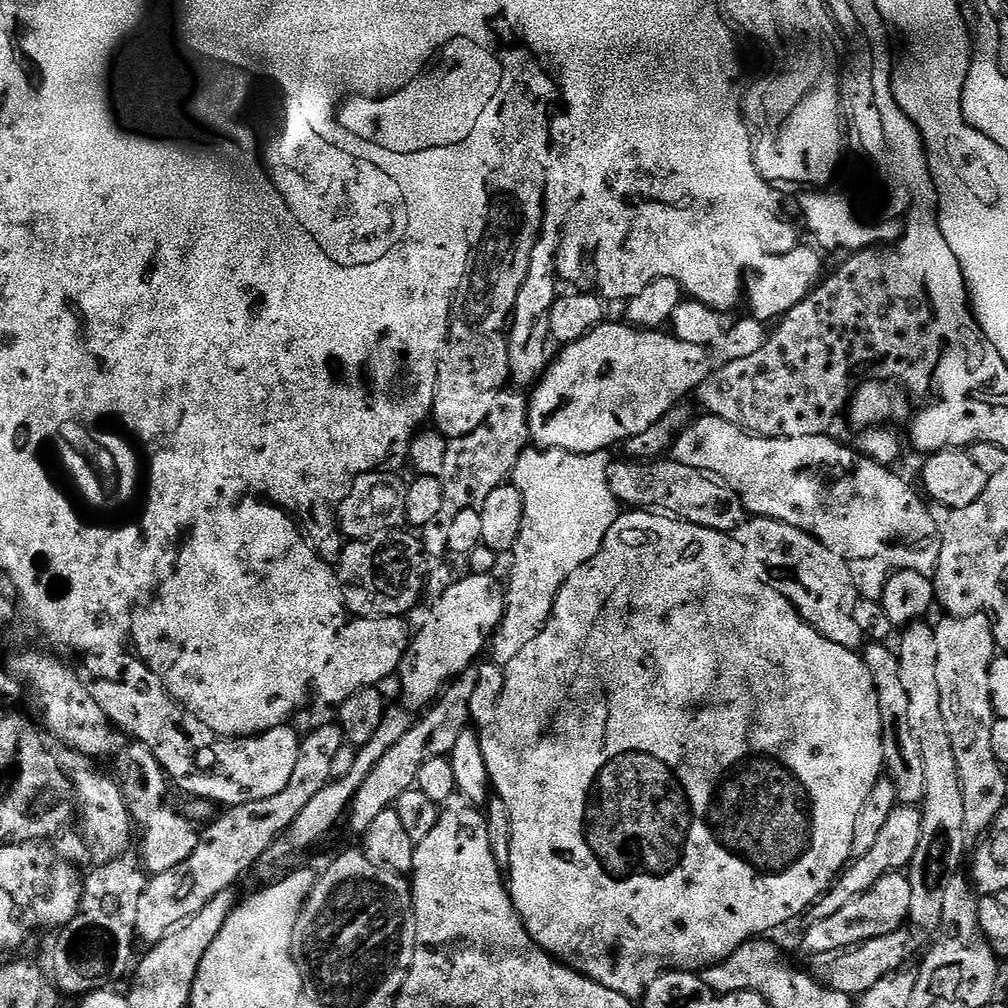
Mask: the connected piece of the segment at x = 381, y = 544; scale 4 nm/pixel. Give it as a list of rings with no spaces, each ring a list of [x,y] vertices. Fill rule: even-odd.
[[[397,530],[379,538],[345,543],[340,552],[336,577],[340,579],[345,609],[353,617],[403,617],[408,614],[404,612],[410,611],[419,602],[430,560],[424,554],[423,539],[411,534],[416,535],[408,530]]]

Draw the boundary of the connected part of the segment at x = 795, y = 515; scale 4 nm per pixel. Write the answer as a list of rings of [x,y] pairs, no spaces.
[[[704,414],[701,417],[701,420],[700,417],[693,419],[676,437],[670,449],[671,459],[730,485],[744,503],[745,513],[781,520],[798,530],[809,532],[814,539],[822,542],[822,546],[834,550],[834,554],[849,562],[879,557],[885,550],[901,542],[916,546],[931,541],[928,539],[937,535],[938,520],[936,524],[931,510],[924,505],[925,497],[919,491],[916,493],[898,473],[892,472],[896,470],[874,462],[855,447],[847,448],[832,436],[771,440],[744,432],[717,416]]]

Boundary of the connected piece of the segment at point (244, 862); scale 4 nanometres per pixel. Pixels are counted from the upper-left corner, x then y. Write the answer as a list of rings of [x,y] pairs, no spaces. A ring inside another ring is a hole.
[[[339,726],[314,729],[300,741],[294,774],[282,794],[274,794],[274,798],[258,802],[237,804],[221,811],[224,813],[221,816],[219,813],[205,827],[209,828],[199,833],[194,854],[190,854],[186,862],[173,870],[157,873],[149,881],[148,888],[138,902],[137,937],[146,941],[147,945],[157,944],[176,927],[200,913],[216,894],[231,889],[234,882],[256,863],[259,865],[269,846],[283,836],[290,822],[298,818],[298,813],[312,801],[314,794],[318,794],[318,790],[333,780],[334,758],[345,742],[344,732]]]

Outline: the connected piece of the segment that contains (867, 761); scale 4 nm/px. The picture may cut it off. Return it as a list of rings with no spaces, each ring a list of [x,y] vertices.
[[[628,510],[628,511],[625,511],[625,512],[624,512],[624,513],[623,513],[623,514],[622,514],[622,515],[621,515],[621,516],[619,516],[619,517],[618,517],[618,518],[617,518],[617,519],[616,519],[616,521],[615,521],[615,522],[614,522],[614,526],[610,526],[610,534],[606,534],[606,538],[605,538],[605,539],[604,539],[604,541],[603,541],[603,542],[602,542],[602,546],[601,546],[601,547],[600,547],[600,549],[599,549],[599,550],[598,550],[598,554],[594,554],[594,555],[593,555],[593,556],[592,556],[592,560],[591,560],[591,561],[590,561],[590,562],[586,562],[586,563],[585,563],[585,564],[584,564],[584,565],[582,565],[582,566],[581,566],[581,567],[580,567],[580,568],[579,568],[579,569],[578,569],[578,570],[574,570],[574,574],[570,574],[570,578],[569,578],[569,579],[568,579],[568,583],[567,583],[567,585],[566,585],[566,588],[567,588],[567,591],[568,591],[568,592],[569,592],[569,593],[570,593],[570,592],[571,592],[571,591],[572,591],[572,592],[576,592],[576,593],[574,593],[574,594],[573,594],[573,596],[572,596],[572,597],[570,597],[570,598],[569,598],[569,600],[568,600],[568,595],[569,595],[569,593],[568,593],[568,592],[567,592],[567,591],[563,591],[563,592],[560,592],[560,593],[559,593],[559,594],[558,594],[558,598],[557,598],[557,599],[556,599],[556,601],[555,601],[555,602],[554,602],[554,606],[553,606],[553,607],[552,607],[552,617],[551,617],[551,618],[550,618],[550,619],[549,619],[549,620],[548,620],[548,625],[547,625],[547,626],[545,626],[545,627],[544,627],[544,628],[543,628],[543,630],[542,630],[542,631],[540,631],[540,633],[539,633],[539,634],[538,634],[538,638],[534,638],[534,642],[530,642],[530,643],[528,643],[528,644],[527,644],[527,646],[525,646],[525,648],[523,648],[523,649],[522,649],[522,651],[521,651],[521,652],[520,652],[520,653],[519,653],[519,654],[517,654],[517,655],[516,655],[516,657],[515,657],[515,658],[514,658],[514,659],[512,659],[512,660],[511,660],[511,661],[510,661],[510,662],[509,662],[509,664],[505,664],[505,665],[503,665],[503,668],[502,668],[502,671],[503,671],[503,674],[504,674],[504,688],[503,688],[503,689],[501,689],[501,691],[500,691],[500,693],[499,693],[499,700],[498,700],[498,701],[497,701],[497,703],[496,703],[496,706],[495,706],[495,709],[494,709],[494,711],[493,711],[493,712],[492,712],[492,713],[491,713],[491,716],[492,716],[492,715],[493,715],[493,716],[492,716],[492,721],[490,721],[490,722],[489,722],[489,724],[488,724],[488,725],[486,725],[486,726],[485,726],[485,728],[482,728],[482,731],[481,731],[481,732],[480,732],[480,745],[481,745],[481,746],[482,746],[482,758],[486,758],[486,770],[487,770],[487,771],[488,771],[488,778],[489,778],[489,781],[490,781],[490,784],[491,784],[491,787],[492,787],[492,788],[493,788],[493,789],[494,789],[494,792],[495,792],[495,795],[497,795],[497,796],[500,796],[500,797],[501,797],[501,798],[502,798],[502,802],[506,802],[506,810],[507,810],[507,811],[508,811],[508,813],[509,813],[509,814],[510,814],[510,830],[511,830],[511,831],[512,831],[512,837],[511,837],[511,838],[510,838],[510,862],[509,862],[509,863],[508,863],[508,866],[507,866],[507,868],[520,868],[520,872],[516,872],[516,876],[506,876],[506,883],[507,883],[507,885],[508,885],[508,891],[509,891],[509,892],[511,892],[511,893],[512,893],[512,901],[513,901],[513,902],[514,902],[514,906],[515,906],[515,907],[516,907],[516,909],[517,909],[517,910],[518,910],[518,914],[519,914],[519,915],[520,915],[520,917],[521,917],[521,918],[522,918],[522,922],[523,922],[523,923],[524,923],[524,925],[525,925],[525,926],[526,926],[526,930],[527,930],[527,931],[528,931],[528,933],[529,933],[529,934],[530,934],[530,938],[531,938],[531,939],[532,939],[532,940],[533,940],[533,942],[534,942],[534,943],[535,943],[535,944],[536,944],[536,945],[537,945],[537,946],[538,946],[538,947],[540,947],[540,948],[541,948],[541,949],[542,949],[542,951],[543,951],[543,952],[548,952],[548,953],[550,953],[550,955],[551,955],[551,956],[553,956],[553,958],[555,958],[555,959],[557,959],[557,960],[559,960],[559,961],[560,961],[560,963],[561,963],[561,964],[566,964],[566,965],[568,965],[568,967],[569,967],[569,968],[572,968],[572,969],[573,969],[573,970],[574,970],[574,971],[575,971],[575,972],[581,972],[581,973],[582,973],[582,975],[583,975],[583,976],[585,976],[585,977],[586,977],[586,978],[590,978],[590,979],[591,979],[591,980],[593,980],[593,981],[594,981],[594,982],[598,982],[598,983],[599,983],[599,984],[601,984],[601,985],[602,985],[602,986],[606,986],[606,987],[607,987],[607,988],[609,988],[609,989],[610,989],[610,990],[614,990],[614,991],[615,991],[615,992],[617,992],[617,993],[618,993],[618,994],[622,994],[622,995],[623,995],[623,996],[627,996],[627,997],[629,997],[629,998],[636,998],[636,997],[639,997],[639,996],[640,996],[640,995],[641,995],[641,993],[643,993],[643,991],[644,991],[644,989],[645,989],[645,988],[647,988],[647,986],[648,986],[648,983],[650,983],[650,982],[651,982],[651,981],[652,981],[652,977],[653,977],[653,976],[658,976],[658,975],[660,975],[660,973],[661,973],[661,972],[663,972],[663,971],[665,971],[665,970],[668,970],[668,969],[672,969],[672,970],[703,970],[703,969],[706,969],[706,968],[708,968],[708,967],[710,967],[710,965],[712,965],[712,964],[716,964],[716,963],[718,963],[718,961],[719,961],[719,960],[725,960],[725,959],[726,959],[726,957],[728,957],[728,956],[729,956],[729,955],[730,955],[730,954],[734,954],[734,950],[738,950],[738,946],[742,946],[742,945],[743,945],[743,944],[744,944],[744,943],[746,943],[746,941],[748,941],[748,940],[750,940],[750,939],[753,939],[753,938],[760,938],[760,937],[763,937],[763,936],[764,936],[764,935],[765,935],[765,934],[772,934],[772,933],[768,933],[768,932],[772,932],[772,931],[774,931],[774,930],[775,930],[775,928],[780,928],[780,927],[782,927],[782,926],[783,926],[783,924],[788,924],[788,923],[790,923],[790,922],[791,922],[791,920],[792,920],[792,919],[794,919],[794,918],[795,918],[795,916],[800,916],[800,915],[802,915],[802,914],[803,914],[803,912],[804,912],[804,915],[805,915],[805,913],[807,913],[807,912],[808,912],[808,911],[809,911],[809,909],[811,909],[811,907],[812,907],[812,905],[813,905],[813,904],[815,904],[815,903],[816,903],[816,901],[817,901],[817,900],[819,900],[819,899],[820,899],[820,897],[821,897],[821,896],[823,896],[823,895],[824,895],[824,893],[825,893],[825,892],[827,892],[827,891],[828,891],[828,889],[829,889],[829,887],[830,887],[830,885],[831,885],[831,884],[832,884],[832,883],[833,883],[833,880],[834,880],[834,879],[835,879],[835,878],[836,878],[836,876],[838,876],[838,875],[839,875],[839,874],[840,874],[840,872],[842,872],[842,871],[843,871],[843,870],[844,870],[844,868],[845,868],[845,866],[846,866],[846,865],[847,865],[847,864],[848,864],[848,863],[849,863],[849,860],[850,860],[850,859],[851,859],[851,858],[852,858],[852,857],[853,857],[853,855],[852,855],[852,843],[853,843],[853,842],[854,842],[854,822],[855,822],[855,821],[857,821],[857,819],[858,819],[858,810],[862,810],[862,805],[864,805],[864,803],[865,803],[865,802],[866,802],[866,798],[867,798],[867,797],[868,797],[868,795],[869,795],[869,794],[870,794],[870,790],[874,790],[874,786],[875,786],[875,785],[876,785],[876,783],[878,783],[878,781],[879,781],[879,780],[880,780],[880,779],[882,779],[882,773],[883,773],[883,772],[884,772],[884,771],[885,771],[885,768],[886,768],[886,765],[885,765],[885,762],[884,762],[884,754],[885,754],[885,751],[886,751],[886,727],[885,727],[885,728],[884,728],[884,724],[886,724],[886,717],[885,717],[885,716],[884,716],[884,715],[883,715],[883,714],[882,714],[882,713],[880,713],[880,705],[881,705],[881,702],[880,702],[880,699],[879,699],[879,698],[878,698],[878,690],[877,690],[877,689],[876,689],[876,683],[875,683],[875,682],[873,682],[873,680],[872,680],[872,675],[871,675],[871,674],[870,674],[870,670],[869,670],[869,669],[868,669],[868,667],[867,667],[867,666],[866,666],[866,662],[865,662],[865,661],[864,661],[864,657],[863,657],[863,655],[861,655],[861,653],[860,653],[860,652],[859,652],[859,651],[856,651],[856,650],[853,650],[853,649],[850,649],[850,648],[847,648],[847,647],[846,647],[846,646],[838,646],[838,645],[837,645],[837,644],[835,644],[835,643],[834,643],[834,642],[830,642],[830,641],[829,641],[829,640],[827,640],[827,639],[826,639],[826,637],[825,637],[825,636],[824,636],[824,635],[823,635],[823,634],[822,634],[822,633],[821,633],[821,632],[819,632],[819,631],[818,631],[818,630],[814,630],[814,629],[813,629],[813,628],[811,628],[811,626],[810,626],[810,625],[808,625],[808,624],[807,624],[807,622],[805,622],[805,620],[804,620],[804,619],[802,619],[802,617],[801,617],[801,616],[800,616],[800,612],[799,612],[799,610],[798,610],[798,609],[797,609],[797,608],[796,608],[796,606],[795,606],[795,604],[793,604],[793,603],[792,603],[792,601],[791,601],[791,599],[789,599],[789,597],[788,597],[788,596],[787,596],[787,595],[785,595],[785,596],[783,596],[783,594],[782,594],[782,593],[780,593],[780,592],[779,592],[779,590],[778,590],[778,589],[776,589],[776,588],[775,588],[775,586],[774,586],[774,585],[772,585],[772,584],[767,584],[767,582],[766,582],[766,581],[764,581],[764,576],[766,576],[766,572],[765,572],[765,569],[763,569],[763,568],[761,568],[761,567],[760,567],[760,565],[758,565],[758,564],[755,564],[755,562],[753,562],[753,560],[752,560],[752,559],[750,559],[750,557],[749,557],[749,556],[748,556],[748,555],[747,555],[747,554],[746,554],[746,550],[745,550],[745,549],[744,549],[744,545],[743,545],[743,544],[741,544],[741,543],[740,543],[740,541],[739,541],[739,539],[737,539],[737,537],[736,537],[736,536],[735,536],[735,535],[732,535],[732,534],[729,534],[729,533],[726,533],[726,532],[719,532],[719,531],[718,531],[718,530],[710,530],[710,529],[709,529],[709,528],[703,528],[703,527],[702,527],[702,526],[698,526],[698,525],[697,525],[697,524],[688,524],[688,523],[686,523],[686,521],[685,521],[685,520],[681,520],[681,519],[679,519],[679,518],[673,518],[673,517],[671,517],[671,516],[669,516],[669,515],[667,515],[667,514],[657,514],[657,513],[656,513],[656,512],[655,512],[655,511],[652,511],[652,510]]]

